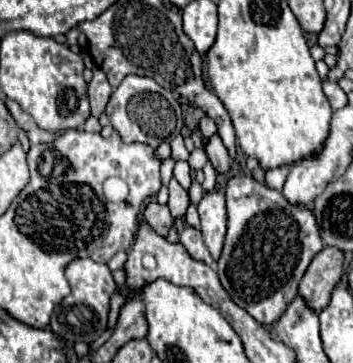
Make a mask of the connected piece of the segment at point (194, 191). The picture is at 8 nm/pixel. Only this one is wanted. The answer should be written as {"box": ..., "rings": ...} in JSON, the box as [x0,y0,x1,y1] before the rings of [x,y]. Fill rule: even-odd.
{"box":[188,169,206,206],"rings":[[[191,169],[190,170],[191,178],[192,178],[192,185],[188,190],[190,202],[193,203],[195,206],[198,205],[200,200],[206,195],[206,191],[202,188],[202,186],[196,181],[196,171]]]}

